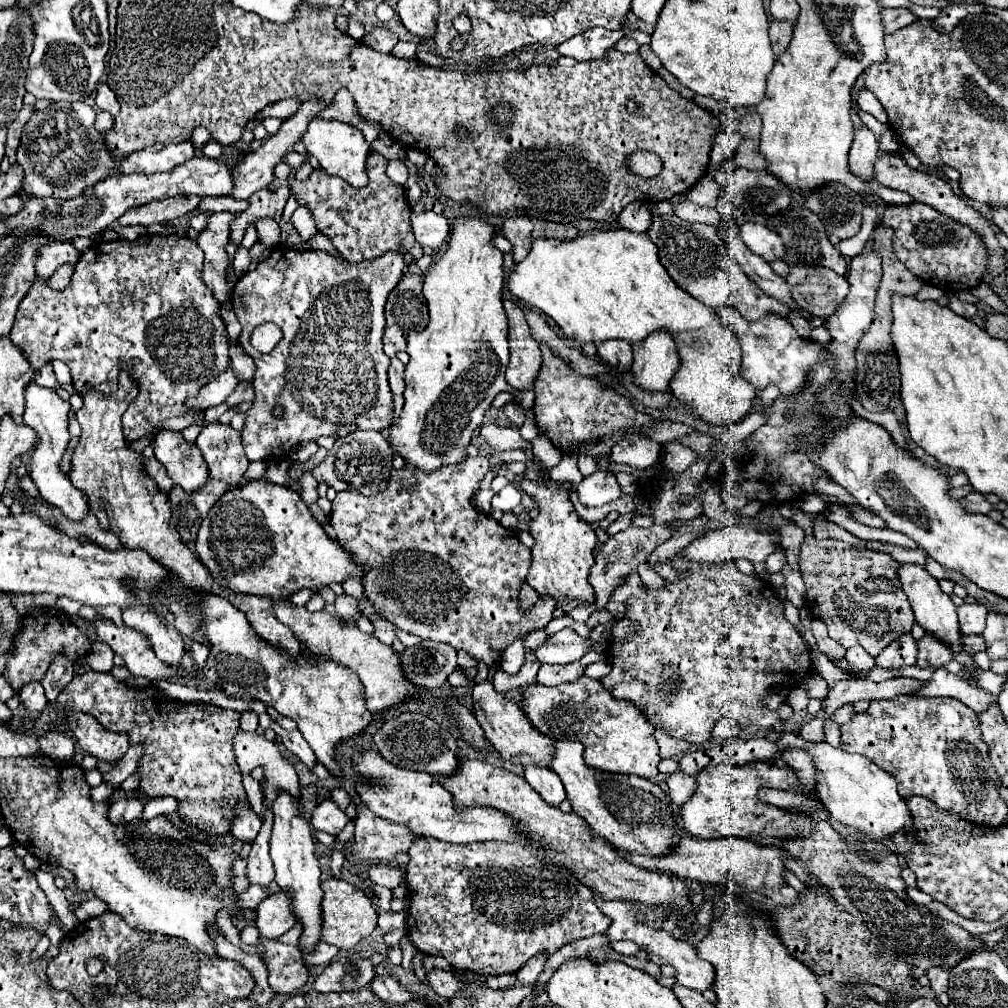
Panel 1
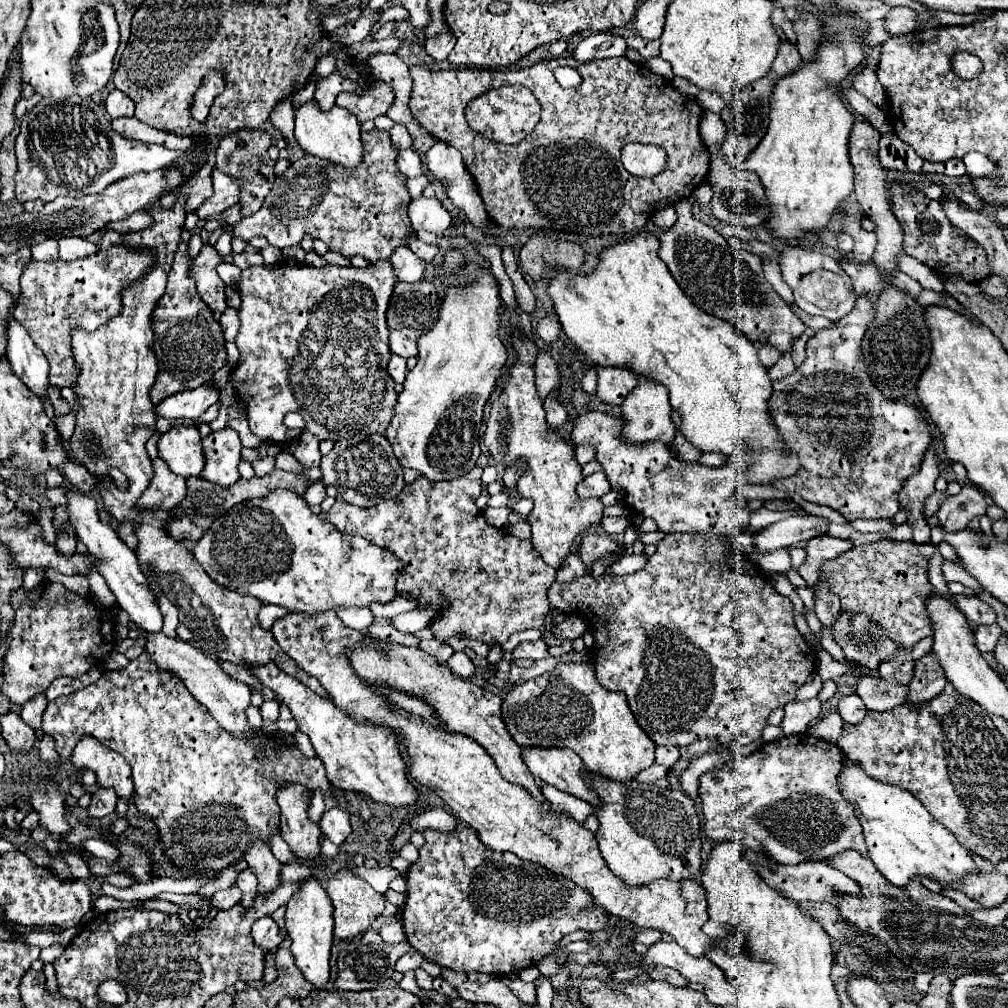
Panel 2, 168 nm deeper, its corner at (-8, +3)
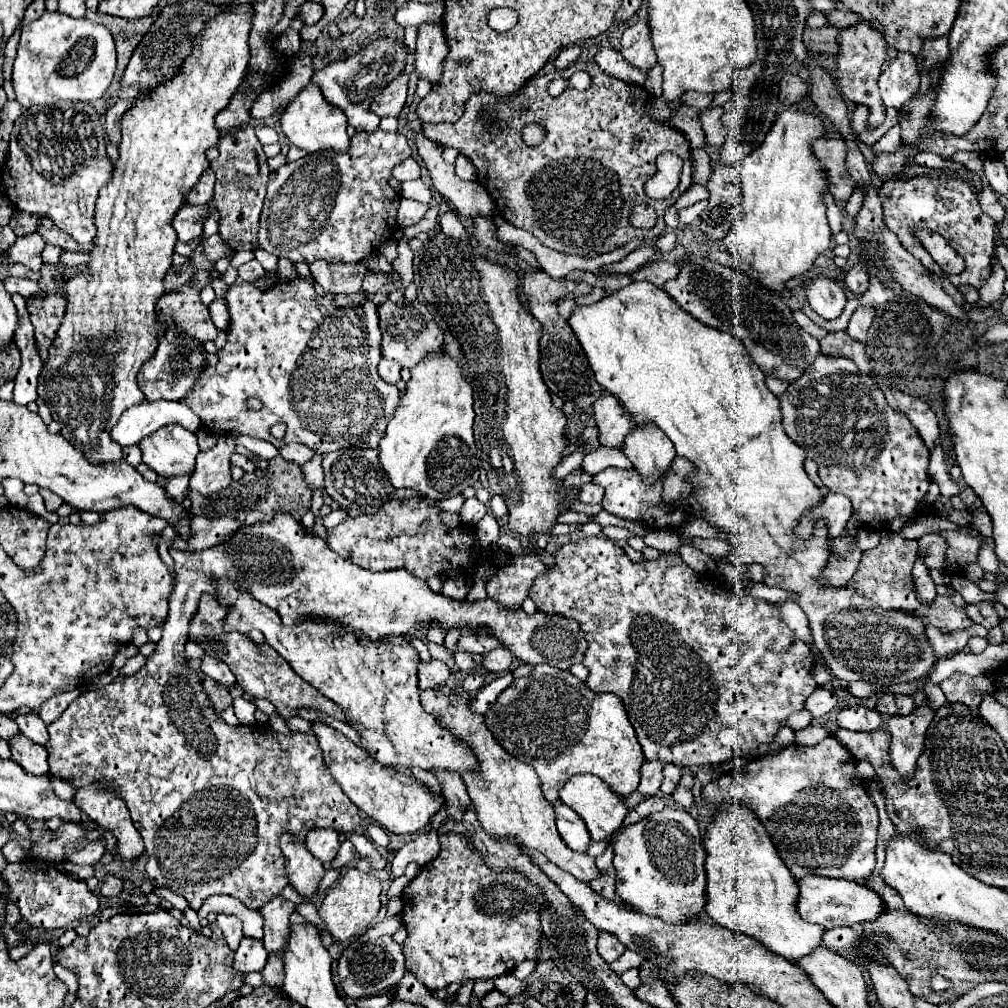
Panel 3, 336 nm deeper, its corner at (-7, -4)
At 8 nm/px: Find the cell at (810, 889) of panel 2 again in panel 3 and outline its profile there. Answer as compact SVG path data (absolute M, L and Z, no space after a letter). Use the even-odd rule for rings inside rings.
M808 876L808 878L802 878L798 884L800 884L798 914L806 922L818 922L826 930L836 928L836 926L856 926L856 924L872 922L886 910L884 900L874 890L852 880Z

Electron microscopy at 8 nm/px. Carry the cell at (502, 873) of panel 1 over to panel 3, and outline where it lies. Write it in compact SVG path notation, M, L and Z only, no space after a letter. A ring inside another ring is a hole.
M446 834L446 836L440 836L440 844L442 844L442 850L440 854L430 860L428 864L424 864L418 872L418 876L406 886L404 894L402 894L402 900L404 900L404 926L408 928L408 938L406 942L402 944L402 950L404 950L404 958L406 958L406 970L412 972L430 992L434 990L440 990L440 988L446 988L448 984L452 982L464 982L464 980L488 980L488 978L498 978L502 974L508 974L514 970L516 964L524 962L524 960L536 960L538 956L538 942L540 942L540 908L544 906L544 894L540 892L540 888L536 884L530 884L522 874L518 872L506 872L506 874L496 874L492 872L486 862L484 862L484 856L480 852L476 852L468 840L460 834Z

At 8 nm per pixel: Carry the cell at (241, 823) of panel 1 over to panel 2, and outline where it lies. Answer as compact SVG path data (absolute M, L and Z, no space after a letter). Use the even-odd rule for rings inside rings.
M255 839L245 851L245 859L249 863L249 869L253 869L259 877L257 891L261 895L271 893L279 885L279 873L281 873L283 865L275 859L269 845L261 839Z

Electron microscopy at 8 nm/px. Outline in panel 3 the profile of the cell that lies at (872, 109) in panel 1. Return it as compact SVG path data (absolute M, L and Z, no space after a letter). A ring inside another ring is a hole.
M858 22L850 28L840 30L838 38L838 54L836 54L836 84L842 90L844 98L856 104L866 104L870 108L868 114L869 130L879 127L885 119L885 107L878 92L878 76L882 72L882 66L888 56L888 46L882 38L882 34L874 28L870 28L866 22Z

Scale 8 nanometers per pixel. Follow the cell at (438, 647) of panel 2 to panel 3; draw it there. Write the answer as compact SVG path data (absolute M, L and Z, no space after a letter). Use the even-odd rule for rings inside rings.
M432 660L432 662L420 662L418 666L418 688L420 690L430 690L436 688L440 684L444 684L444 680L450 676L450 670L444 666L444 662L440 660Z

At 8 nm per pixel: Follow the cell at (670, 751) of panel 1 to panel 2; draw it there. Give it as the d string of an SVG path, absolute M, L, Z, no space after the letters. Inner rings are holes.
M661 745L661 747L657 747L657 755L655 757L657 757L655 761L659 765L671 767L671 765L677 763L677 759L681 757L681 753L679 753L679 747L675 747L675 745Z

